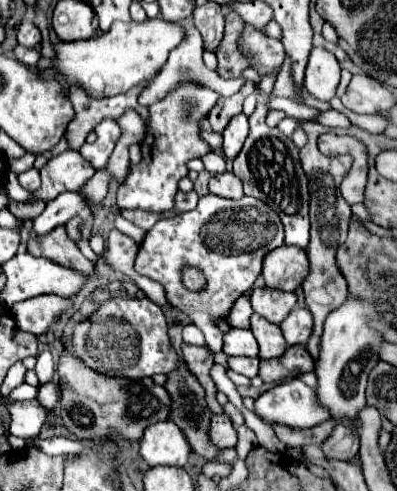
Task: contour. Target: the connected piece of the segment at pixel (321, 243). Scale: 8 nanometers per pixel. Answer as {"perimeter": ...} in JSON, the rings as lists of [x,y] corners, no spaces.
{"perimeter":[[[304,123],[302,129],[306,131],[308,143],[306,147],[302,147],[300,151],[300,159],[302,159],[302,167],[306,171],[306,175],[310,177],[310,243],[308,243],[308,257],[310,257],[310,275],[304,279],[304,295],[306,295],[306,307],[310,309],[310,313],[314,315],[314,333],[308,341],[308,351],[312,355],[314,361],[318,361],[318,351],[320,351],[320,337],[322,337],[322,325],[324,319],[328,317],[330,311],[338,309],[350,295],[348,291],[348,283],[344,279],[344,275],[340,273],[338,265],[336,265],[336,251],[338,247],[346,241],[346,233],[348,233],[348,203],[344,201],[344,197],[338,191],[338,183],[334,183],[334,179],[322,179],[322,175],[330,175],[330,159],[324,157],[318,151],[318,137],[322,133],[326,133],[328,129],[324,129],[318,123]]]}

